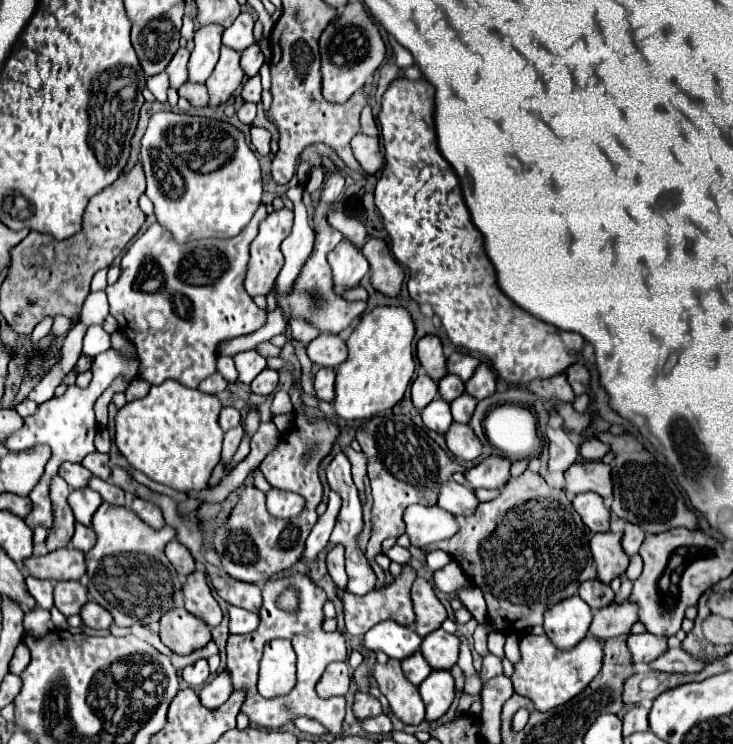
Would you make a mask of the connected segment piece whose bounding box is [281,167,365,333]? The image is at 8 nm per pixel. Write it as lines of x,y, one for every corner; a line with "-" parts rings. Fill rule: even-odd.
335,167
327,173
327,179
325,179
325,185
323,185
323,193
321,193
321,201
319,201
319,207
315,209
315,215
313,215
313,223
315,223
315,247
313,247
313,253
311,257
307,259
305,267
301,269
295,285
293,285
293,291
287,295
287,299
283,299
283,309
285,309
285,317
289,319
291,315
307,315
307,319
311,319
311,323
315,323
315,327
319,327
321,331
329,331
329,333
339,333
343,329
349,327
349,323
359,317
363,311
365,311
365,301
345,301
341,299
341,295
333,293
333,283
331,283
331,267
327,263
327,253
343,239
339,231
331,229
327,225
327,211
329,211
329,205
333,205
333,201
337,199
337,195
343,191
345,187
345,177
341,175
341,169

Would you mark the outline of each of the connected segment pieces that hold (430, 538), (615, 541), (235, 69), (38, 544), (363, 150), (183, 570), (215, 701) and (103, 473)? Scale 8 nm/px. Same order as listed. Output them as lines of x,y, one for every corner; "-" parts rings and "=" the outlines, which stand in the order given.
411,505
403,513
405,533
411,539
411,545
423,547
441,539
455,535
455,517
441,507
425,507
425,505
=
597,533
593,535
589,547
597,569
597,579
601,583
607,585
627,569
629,559
621,549
621,533
=
221,47
221,59
205,83
209,89
209,107
225,103
233,95
233,91
241,85
241,81
243,71
239,67
239,53
229,47
=
35,527
35,531
33,531
33,543
35,543
33,555
45,553
45,537
47,537
47,531
43,527
=
359,133
351,139
351,149
363,171
369,171
369,175
373,175
377,169
383,167
383,153
379,149
377,137
367,137
=
173,539
173,541
167,543
165,555
167,555
167,559
173,563
173,567
175,567
175,571
177,571
179,575
189,575
191,571
195,571
193,555
191,555
189,549
183,547
177,539
=
223,671
223,673
219,673
211,683
207,683
207,685
201,689
199,697
201,697
201,703
203,703
207,709
217,709
219,703
223,703
225,699
229,699
231,691
233,691
231,679
229,679
229,675
=
89,453
83,461
81,461
83,467
87,467
95,477
99,479
109,479
111,475
111,467
109,467
109,455
103,455
103,453

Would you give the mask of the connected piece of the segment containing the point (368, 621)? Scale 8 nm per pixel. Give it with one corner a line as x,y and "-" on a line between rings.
405,565
403,573
391,585
387,585
379,591
371,591
361,597
345,591
341,599
343,599
343,615
345,615
347,633
349,635
365,635
373,625
377,625
379,621
385,621
385,619
393,619
401,625
411,625
415,619
415,613
411,607
411,597
409,597
409,589
411,589
413,581
415,581
415,571
409,565

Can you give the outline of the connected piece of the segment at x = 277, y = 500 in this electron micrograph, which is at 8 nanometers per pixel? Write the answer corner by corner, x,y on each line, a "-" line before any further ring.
271,489
267,493
267,511
275,519
291,519
297,517
305,507
305,499
297,493
287,493
281,489

